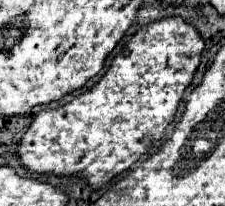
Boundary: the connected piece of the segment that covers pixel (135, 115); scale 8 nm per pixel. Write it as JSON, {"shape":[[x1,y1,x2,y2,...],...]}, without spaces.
{"shape":[[164,17,152,25,144,25,124,45,122,53,114,57,106,75,94,87,76,95,70,103,64,103,56,109,44,109,34,117,18,147,24,167,36,173,80,175,86,177,94,189,106,185,118,173,130,169,138,159,152,153,158,139,164,139,166,129,174,121,182,95,192,83,192,77,200,65,202,49,204,39,200,33,196,33,188,21,180,21,180,17]]}

